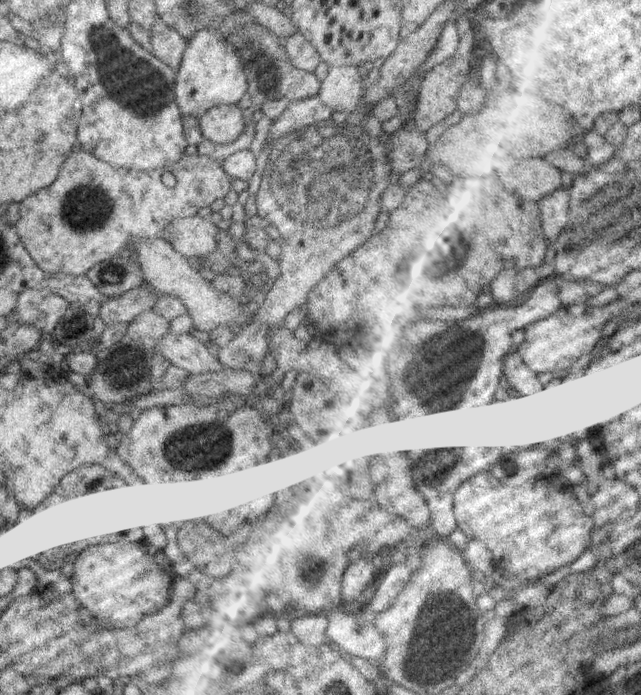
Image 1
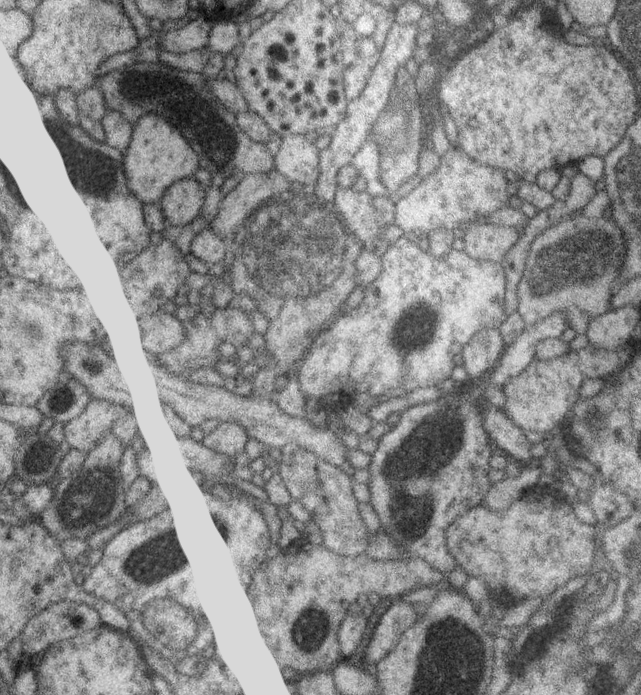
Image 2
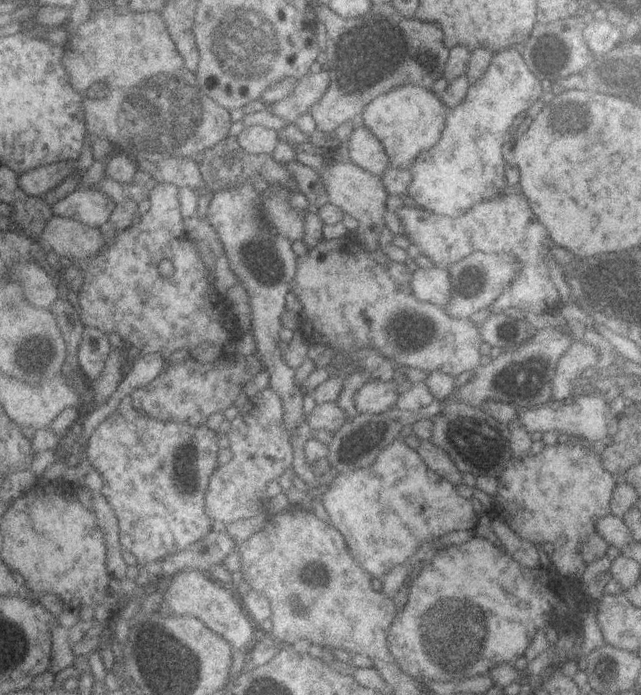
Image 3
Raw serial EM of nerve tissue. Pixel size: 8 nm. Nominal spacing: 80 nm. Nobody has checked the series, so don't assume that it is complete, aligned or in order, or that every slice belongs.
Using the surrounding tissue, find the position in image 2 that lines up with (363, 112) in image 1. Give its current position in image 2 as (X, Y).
(326, 178)

